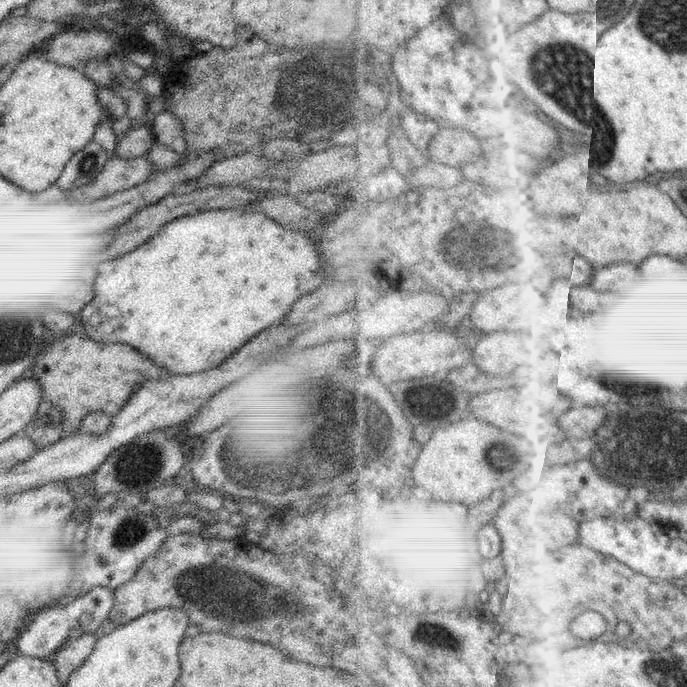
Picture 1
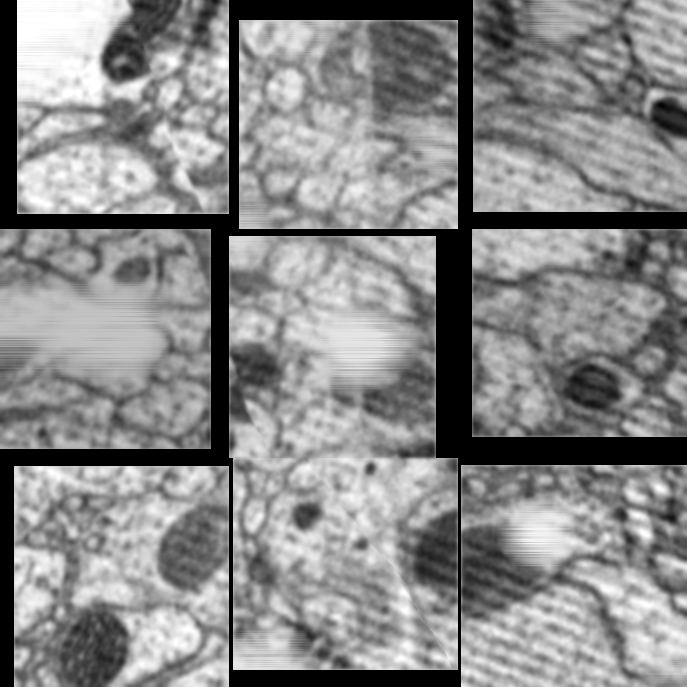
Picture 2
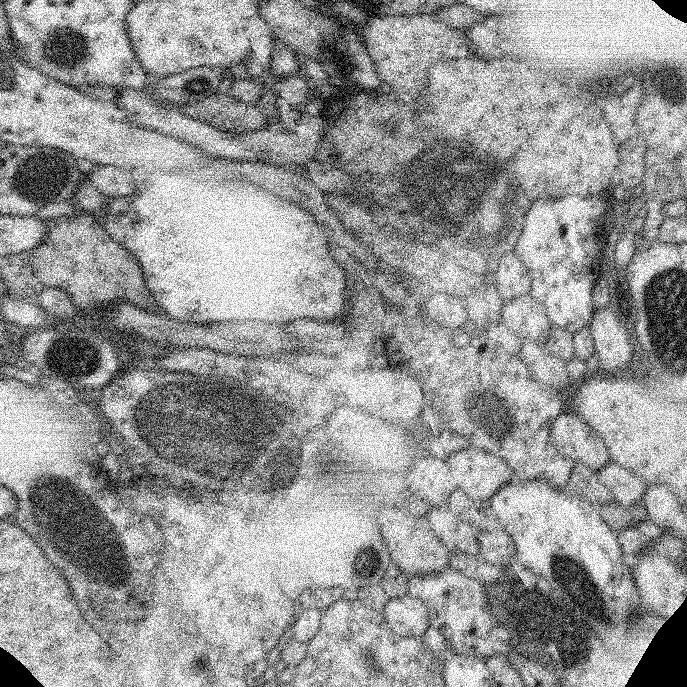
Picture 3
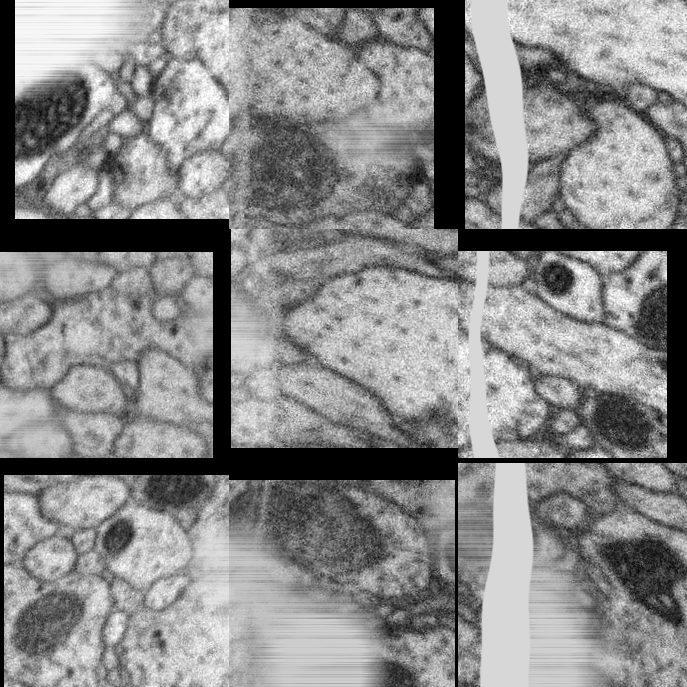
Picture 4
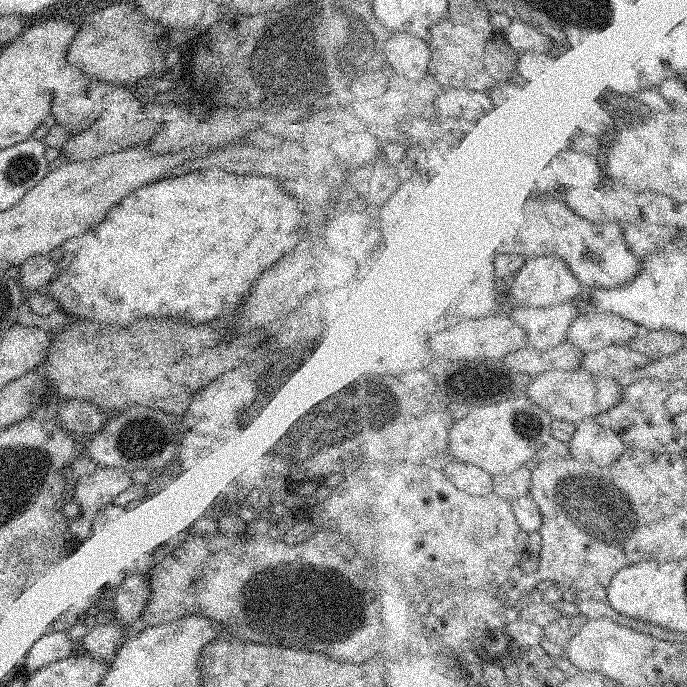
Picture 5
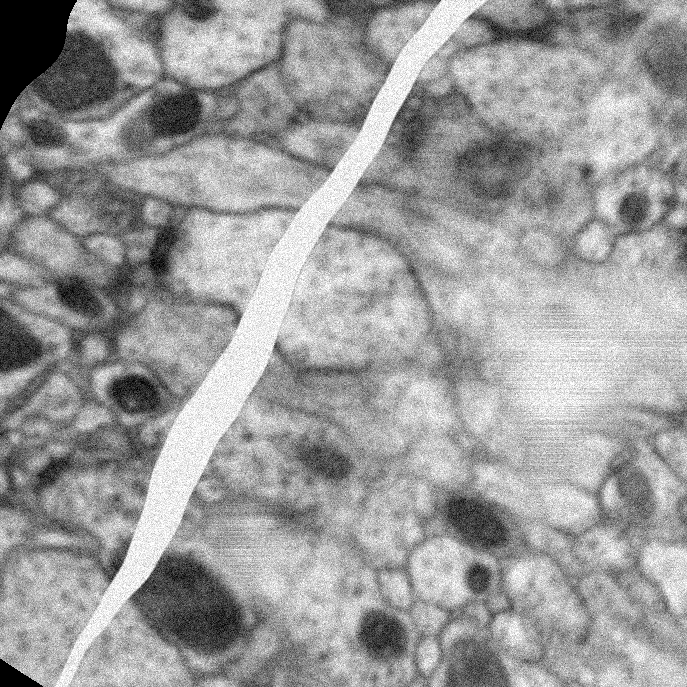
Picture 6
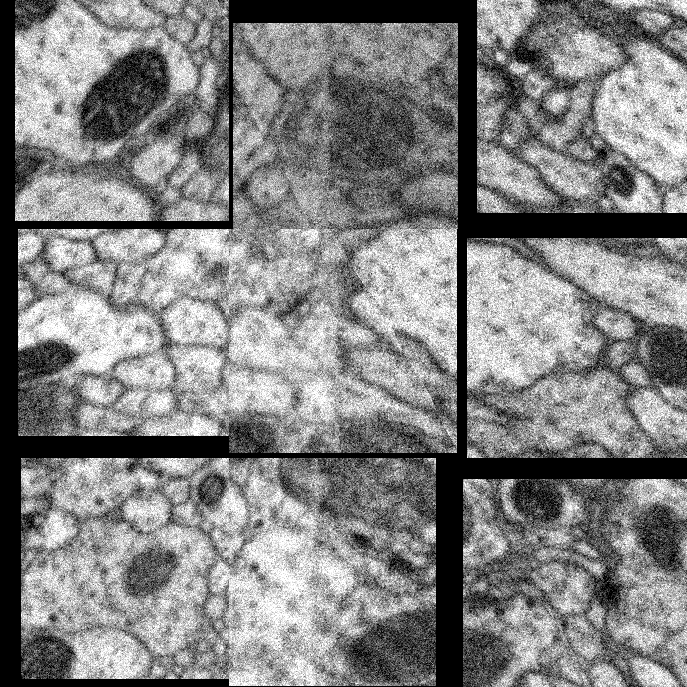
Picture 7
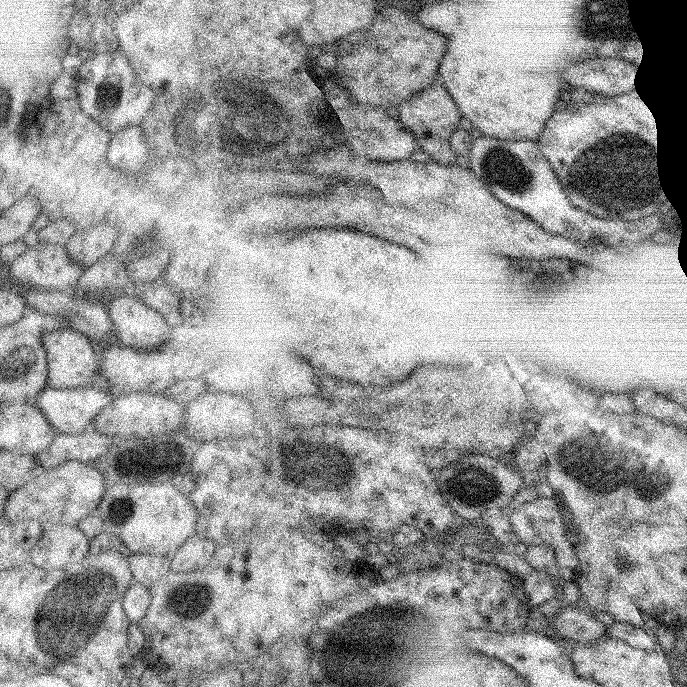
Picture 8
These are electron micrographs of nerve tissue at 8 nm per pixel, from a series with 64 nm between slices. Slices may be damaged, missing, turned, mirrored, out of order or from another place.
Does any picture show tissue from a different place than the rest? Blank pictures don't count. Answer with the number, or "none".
none

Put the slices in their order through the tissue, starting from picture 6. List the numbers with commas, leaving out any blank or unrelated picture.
6, 8, 2, 5, 4, 7, 3, 1

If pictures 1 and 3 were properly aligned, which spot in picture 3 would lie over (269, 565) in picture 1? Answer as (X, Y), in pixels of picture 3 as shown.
(114, 513)

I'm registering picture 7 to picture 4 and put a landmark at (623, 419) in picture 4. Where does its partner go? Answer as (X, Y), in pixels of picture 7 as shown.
(671, 353)

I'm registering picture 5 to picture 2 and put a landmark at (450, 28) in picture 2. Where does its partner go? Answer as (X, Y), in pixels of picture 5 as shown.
(247, 30)

